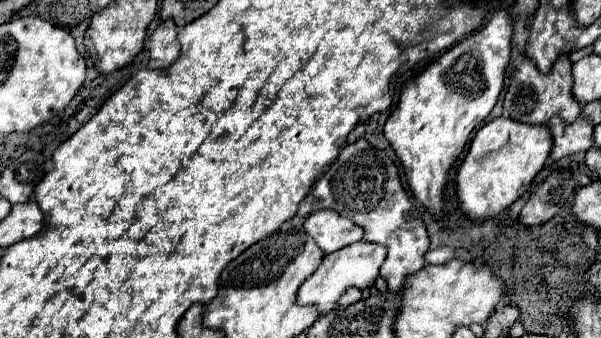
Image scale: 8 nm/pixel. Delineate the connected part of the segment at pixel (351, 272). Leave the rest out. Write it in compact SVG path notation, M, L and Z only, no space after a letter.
M359 241L353 245L343 247L341 251L335 251L331 255L323 257L323 263L319 265L319 269L299 287L297 293L297 303L299 305L317 305L319 313L329 313L335 309L339 297L349 289L349 287L357 287L357 289L369 289L371 285L375 285L375 279L379 275L379 267L385 261L385 249L383 245L377 243L367 243L367 241Z

